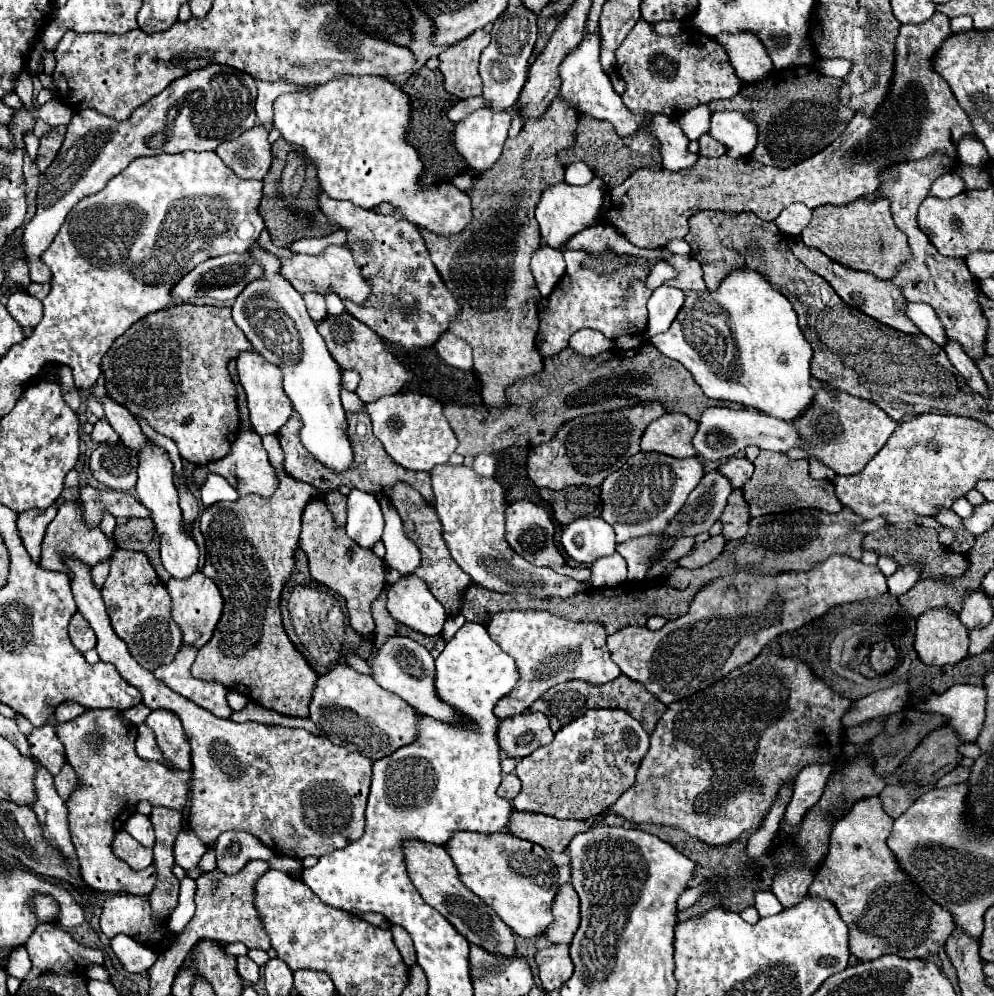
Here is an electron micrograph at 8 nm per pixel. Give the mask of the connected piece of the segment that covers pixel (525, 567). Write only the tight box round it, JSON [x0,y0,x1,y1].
[430,464,590,598]

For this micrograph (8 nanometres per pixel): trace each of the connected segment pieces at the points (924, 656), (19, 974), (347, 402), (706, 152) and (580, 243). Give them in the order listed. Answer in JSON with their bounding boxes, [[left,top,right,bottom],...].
[[914,608,968,666],[8,946,32,980],[342,388,366,414],[698,134,726,156],[564,224,670,258]]

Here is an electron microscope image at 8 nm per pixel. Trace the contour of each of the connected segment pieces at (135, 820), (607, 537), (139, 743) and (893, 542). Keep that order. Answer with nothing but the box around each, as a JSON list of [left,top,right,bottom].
[[124,814,154,846],[562,518,616,566],[135,724,175,770],[862,526,968,578]]

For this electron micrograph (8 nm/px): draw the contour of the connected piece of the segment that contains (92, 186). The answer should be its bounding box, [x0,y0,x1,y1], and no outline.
[22,64,256,282]

